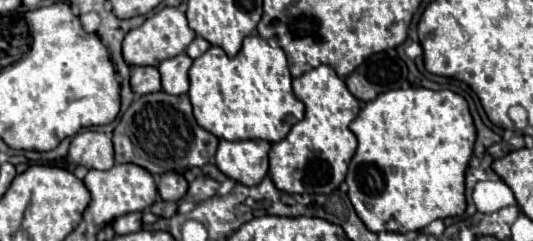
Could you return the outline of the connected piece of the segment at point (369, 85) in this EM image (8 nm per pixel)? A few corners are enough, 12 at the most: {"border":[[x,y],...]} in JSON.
{"border":[[395,50],[373,54],[345,82],[361,102],[409,88]]}

